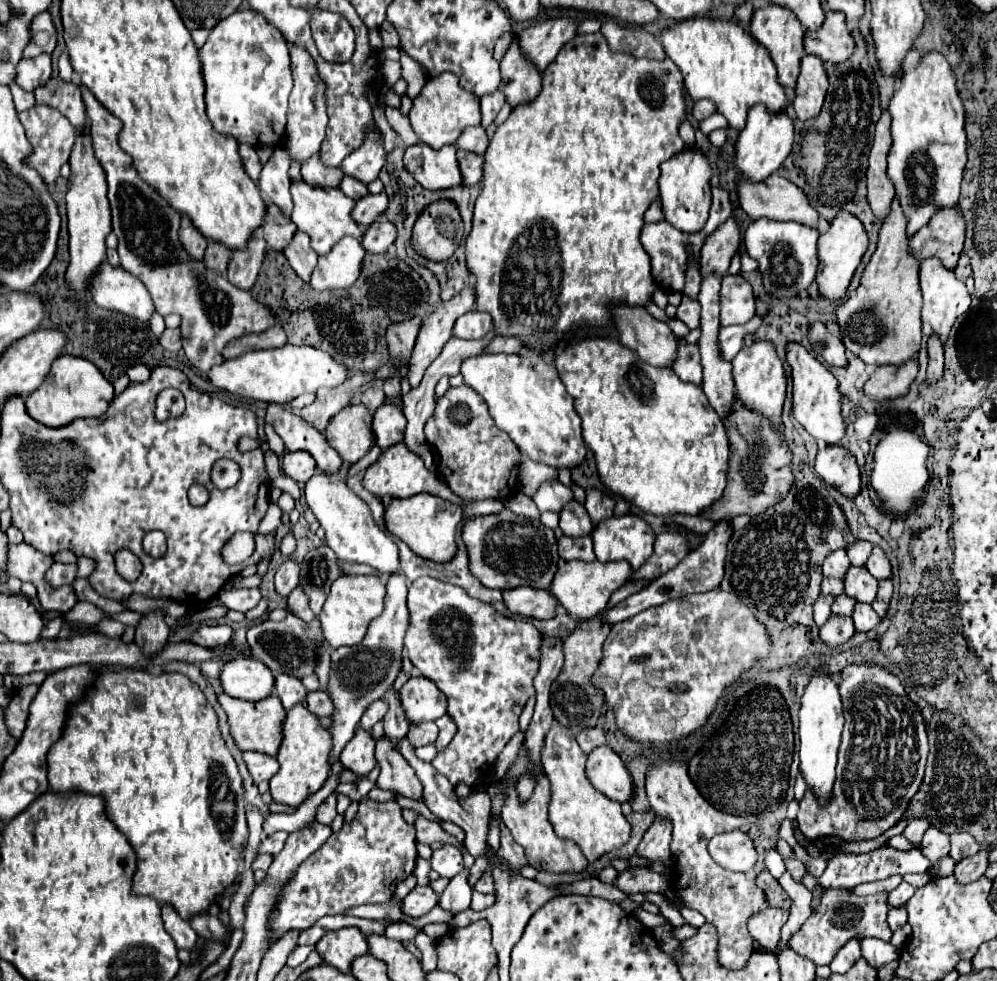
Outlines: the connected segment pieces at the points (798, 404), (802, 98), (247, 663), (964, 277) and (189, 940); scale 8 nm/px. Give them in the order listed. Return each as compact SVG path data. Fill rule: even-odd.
M790 342L786 346L786 360L792 368L794 380L794 418L812 434L816 440L824 444L838 444L846 434L846 422L842 418L842 396L838 392L836 378L826 370L822 362L818 362L804 346Z
M810 54L804 56L802 70L796 82L796 98L792 102L796 118L802 122L816 118L822 110L826 90L828 90L828 76L824 72L820 58L814 58Z
M238 658L236 662L228 662L220 674L220 682L226 694L230 694L232 698L240 698L246 702L260 702L264 698L268 698L274 690L274 676L272 672L256 658Z
M966 254L960 256L958 266L954 268L954 274L956 274L956 278L960 278L960 280L966 284L966 288L972 292L972 288L974 288L974 278L972 278L972 268L970 268L970 258L968 258Z
M162 906L162 920L164 920L166 932L174 938L178 948L194 950L198 942L198 934L194 934L194 930L190 928L190 922L184 922L184 918L180 918L176 910L172 910L172 906Z

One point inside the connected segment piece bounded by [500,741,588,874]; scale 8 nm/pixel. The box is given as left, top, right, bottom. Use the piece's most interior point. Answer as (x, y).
(528, 821)

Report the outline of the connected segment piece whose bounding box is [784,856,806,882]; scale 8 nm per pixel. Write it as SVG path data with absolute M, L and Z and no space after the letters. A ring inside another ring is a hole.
M794 856L792 860L786 860L784 864L786 864L786 870L792 874L792 878L794 878L796 882L800 882L800 880L802 880L802 876L806 874L806 868L804 868L804 864L802 864L802 862L800 862L796 856Z

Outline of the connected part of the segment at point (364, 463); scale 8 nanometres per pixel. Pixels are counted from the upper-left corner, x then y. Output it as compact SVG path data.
M374 444L374 446L370 449L370 451L357 463L350 465L348 469L347 476L354 476L358 474L358 472L365 470L368 466L372 465L376 460L378 460L382 450Z

